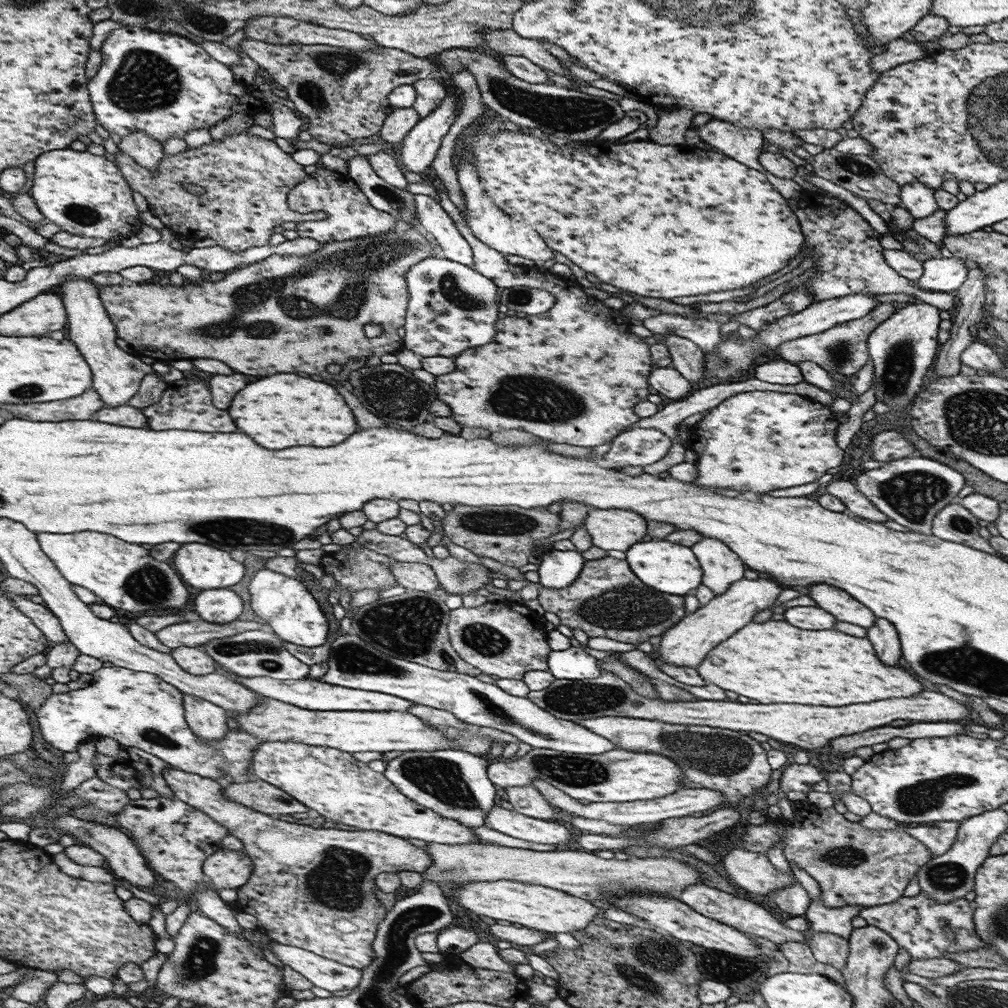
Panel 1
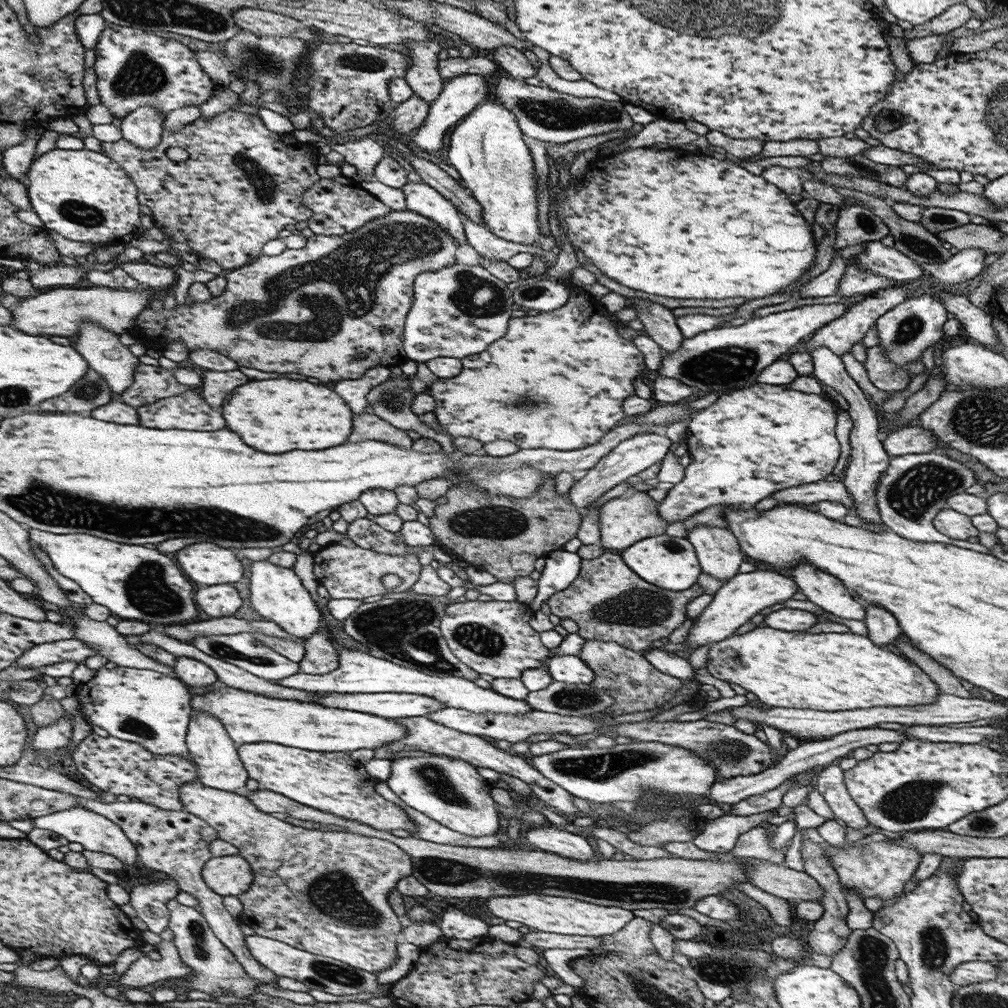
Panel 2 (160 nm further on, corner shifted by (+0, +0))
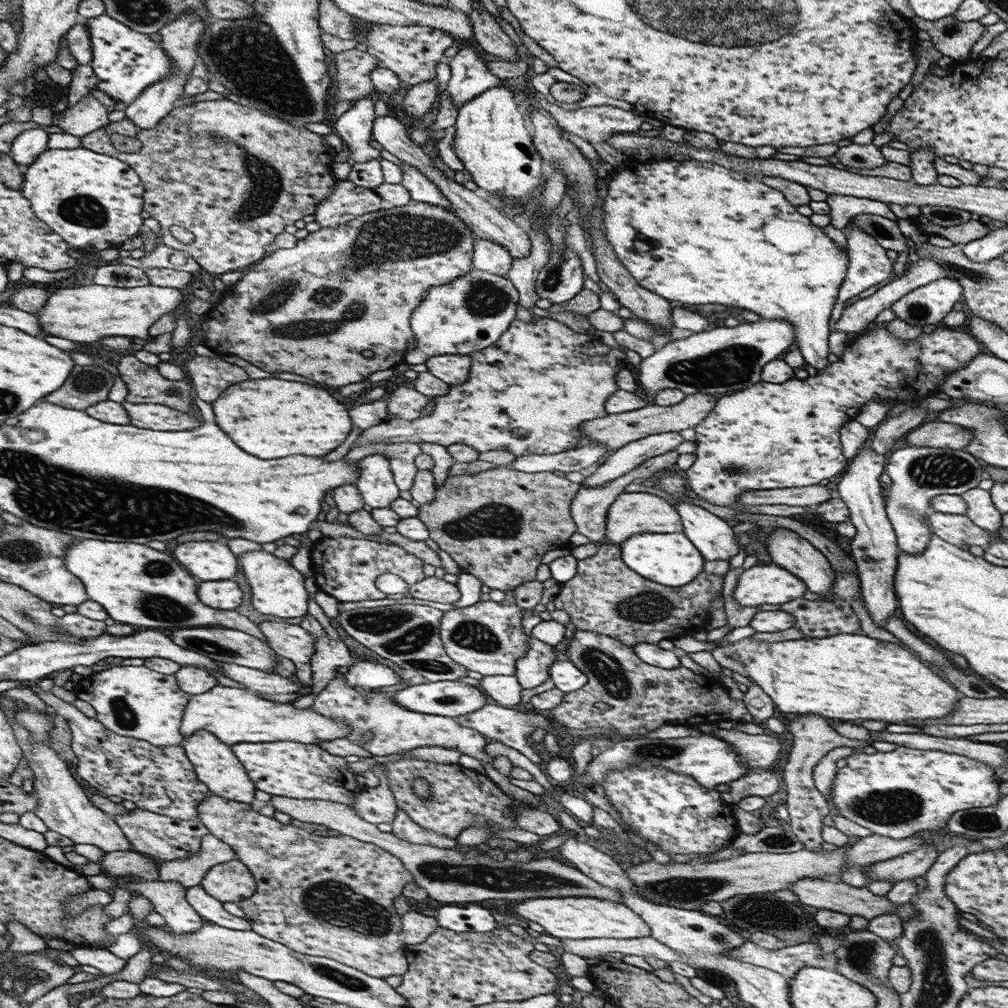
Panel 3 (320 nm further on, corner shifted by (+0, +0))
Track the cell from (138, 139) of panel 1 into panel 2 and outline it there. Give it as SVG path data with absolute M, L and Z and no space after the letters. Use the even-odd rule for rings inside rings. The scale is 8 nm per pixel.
M144 105L126 115L121 122L122 139L136 147L150 150L160 144L166 115L154 107Z

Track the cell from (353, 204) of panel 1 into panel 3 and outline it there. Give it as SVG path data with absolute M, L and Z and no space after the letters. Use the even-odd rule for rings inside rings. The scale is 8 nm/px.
M348 179L341 180L332 194L315 210L316 222L321 228L334 228L356 217L386 208L374 189L356 186Z

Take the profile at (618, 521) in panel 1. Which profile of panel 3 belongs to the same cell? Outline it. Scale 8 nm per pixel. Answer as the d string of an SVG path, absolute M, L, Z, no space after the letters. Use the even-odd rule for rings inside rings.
M622 492L610 505L607 514L606 537L614 545L622 545L632 535L640 533L682 533L683 521L679 511L664 498L645 492Z

